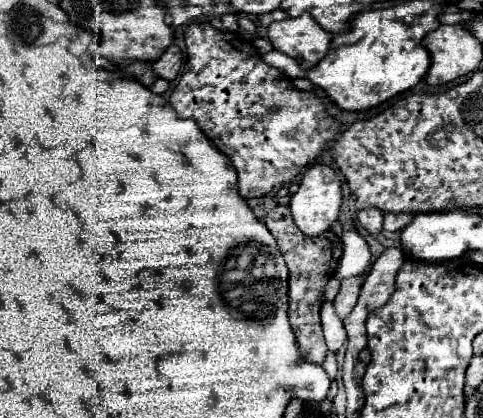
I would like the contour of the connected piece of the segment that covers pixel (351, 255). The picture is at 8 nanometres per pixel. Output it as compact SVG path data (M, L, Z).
M355 230L343 232L341 242L343 242L343 254L335 270L335 278L343 282L347 278L363 276L371 264L371 252L367 242Z

